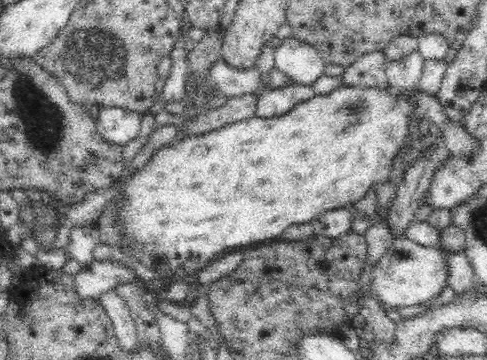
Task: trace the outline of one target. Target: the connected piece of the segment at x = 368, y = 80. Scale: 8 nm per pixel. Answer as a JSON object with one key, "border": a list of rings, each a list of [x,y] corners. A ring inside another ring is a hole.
{"border":[[[377,50],[367,55],[362,55],[351,65],[344,68],[339,87],[377,87],[389,89],[386,79],[385,54]]]}

